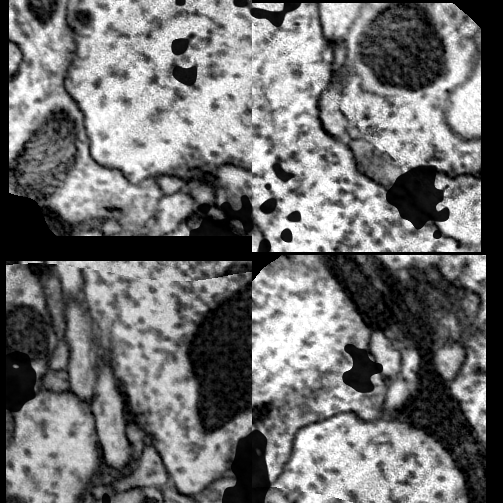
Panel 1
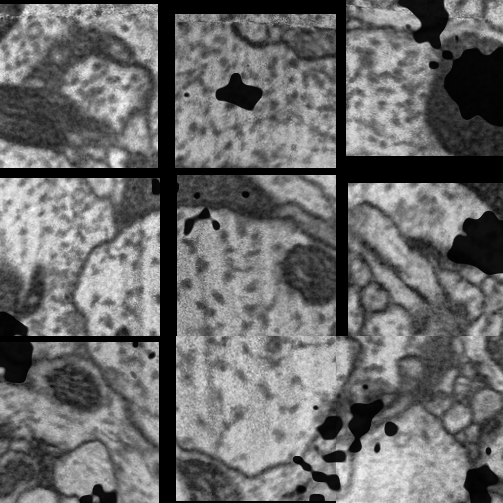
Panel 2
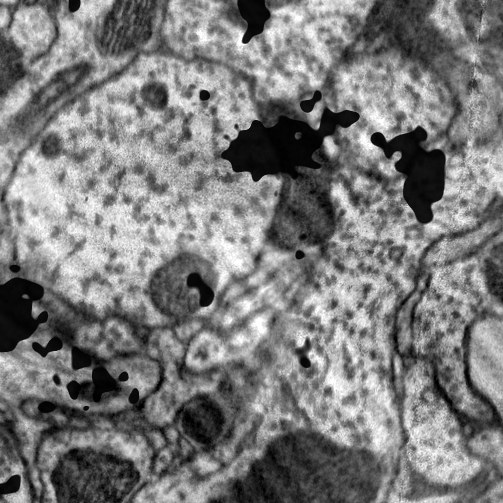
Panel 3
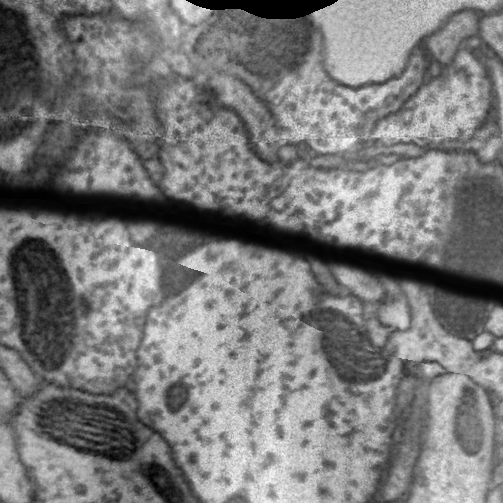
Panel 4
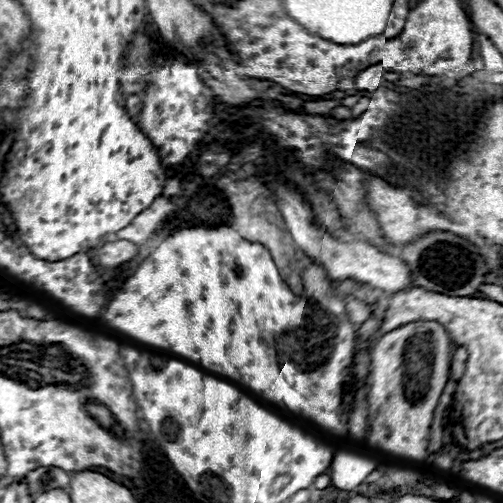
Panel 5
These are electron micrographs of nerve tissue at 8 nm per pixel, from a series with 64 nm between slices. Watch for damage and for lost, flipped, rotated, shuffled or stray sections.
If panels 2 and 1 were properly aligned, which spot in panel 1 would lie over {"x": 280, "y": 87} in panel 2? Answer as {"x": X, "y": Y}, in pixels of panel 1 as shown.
{"x": 323, "y": 175}

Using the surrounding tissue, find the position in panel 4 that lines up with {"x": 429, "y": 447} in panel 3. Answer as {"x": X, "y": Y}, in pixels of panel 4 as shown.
{"x": 451, "y": 114}

